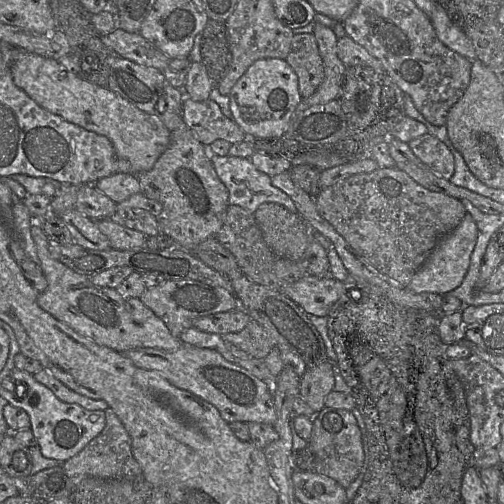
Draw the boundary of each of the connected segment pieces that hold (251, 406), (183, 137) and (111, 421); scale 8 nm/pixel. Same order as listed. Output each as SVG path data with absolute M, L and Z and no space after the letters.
M183 344L176 350L136 348L124 353L137 367L156 371L172 385L214 405L227 422L274 424L276 410L267 383L243 367L224 359L217 351Z
M183 123L178 128L170 131L170 142L166 150L161 154L161 156L157 159L152 169L147 172L141 173L139 175L134 175L138 177L141 192L148 198L148 200L154 200L161 205L161 211L157 215L157 223L159 226L160 233L171 237L176 245L185 251L192 252L194 249L204 240L214 237L215 234L220 230L222 223L224 221L224 216L229 204L229 192L225 185L221 182L215 168L210 160L210 153L209 147L207 145L202 144L196 135L192 132L191 129L187 127L185 123Z
M109 407L105 411L104 429L92 439L77 455L63 462L68 478L78 485L87 477L101 479L137 478L142 476L141 466L132 453L132 440L122 422Z

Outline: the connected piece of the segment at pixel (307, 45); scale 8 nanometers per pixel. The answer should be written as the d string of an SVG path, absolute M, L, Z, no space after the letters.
M294 34L290 52L285 60L298 77L302 98L311 96L324 78L324 65L314 35Z

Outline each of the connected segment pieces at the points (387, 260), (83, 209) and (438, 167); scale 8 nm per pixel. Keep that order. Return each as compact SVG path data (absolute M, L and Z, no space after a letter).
M396 166L393 168L382 168L368 172L355 174L347 179L344 179L330 187L322 188L319 194L314 197L315 203L319 213L324 219L326 219L335 230L347 241L347 243L354 249L354 251L364 258L369 264L371 264L380 273L386 275L391 281L399 286L407 287L415 273L422 267L427 258L430 256L439 240L453 231L462 221L467 214L464 205L461 200L445 195L443 193L429 190L414 179L412 179L405 171L400 170Z
M81 185L74 209L92 219L109 219L116 211L116 203L95 188L94 185Z
M426 133L408 144L415 156L433 172L444 179L451 179L455 168L454 156L444 142Z

